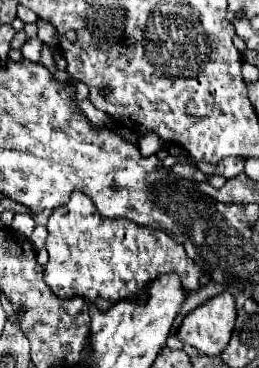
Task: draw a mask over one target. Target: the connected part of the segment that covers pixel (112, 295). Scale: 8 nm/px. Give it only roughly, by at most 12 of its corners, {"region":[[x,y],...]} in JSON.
{"region":[[75,191],[47,221],[45,283],[99,311],[165,273],[199,287],[167,233]]}

